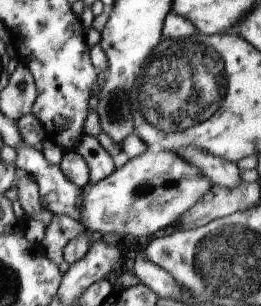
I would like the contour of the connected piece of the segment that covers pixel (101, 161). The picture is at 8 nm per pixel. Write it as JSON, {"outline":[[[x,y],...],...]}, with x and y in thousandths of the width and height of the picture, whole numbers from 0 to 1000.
{"outline":[[[326,438],[314,444],[287,493],[337,536],[345,601],[368,601],[368,595],[414,582],[444,556],[429,510],[398,490],[383,464],[352,441]]]}

